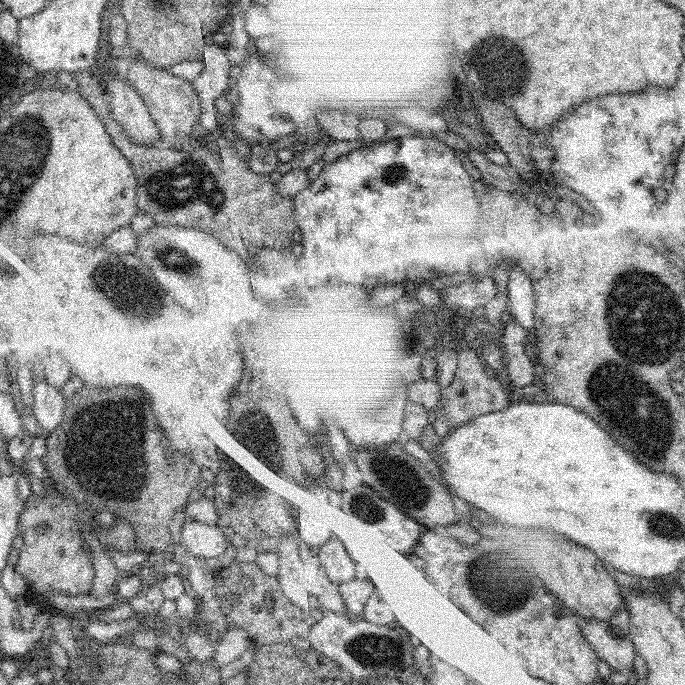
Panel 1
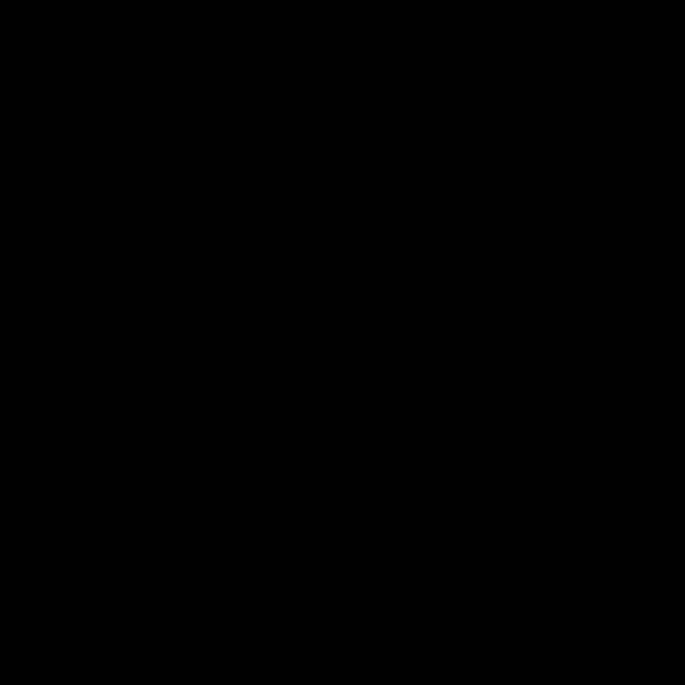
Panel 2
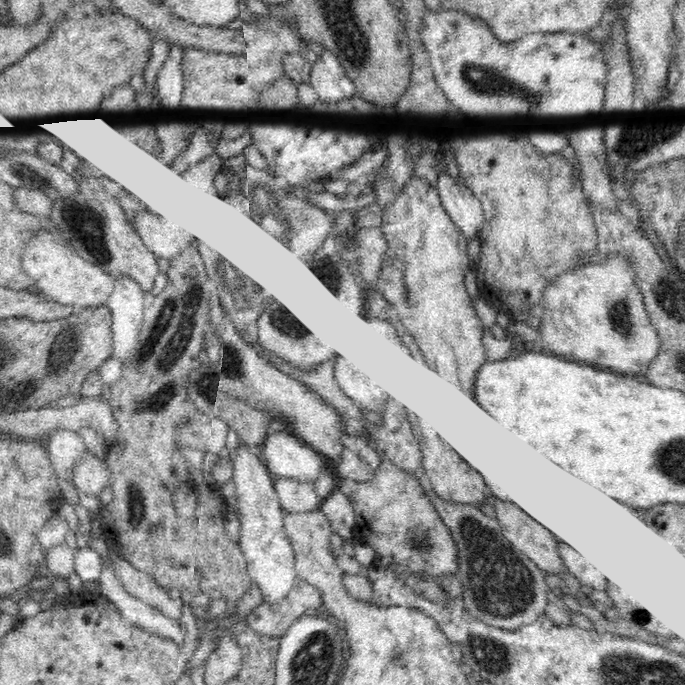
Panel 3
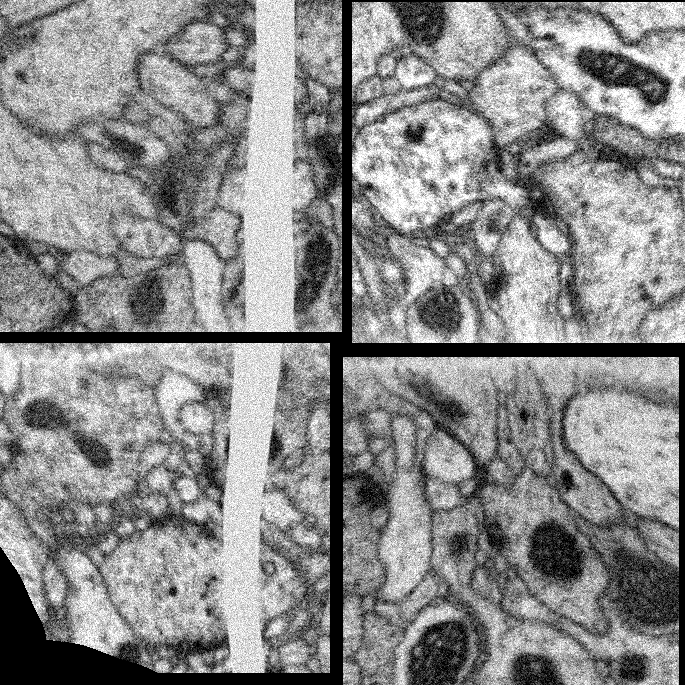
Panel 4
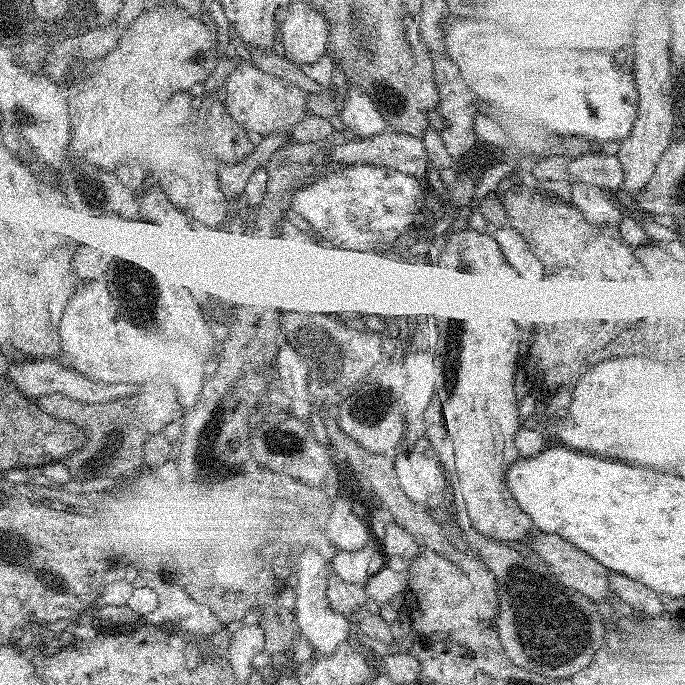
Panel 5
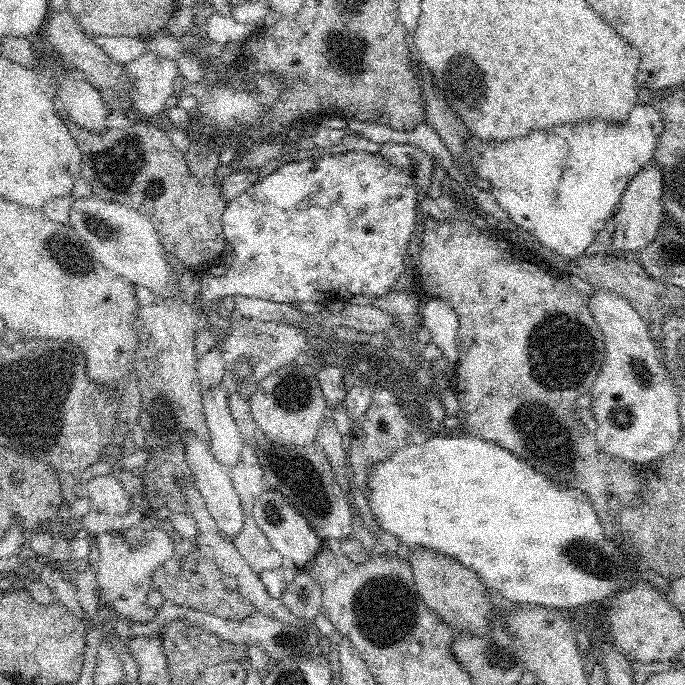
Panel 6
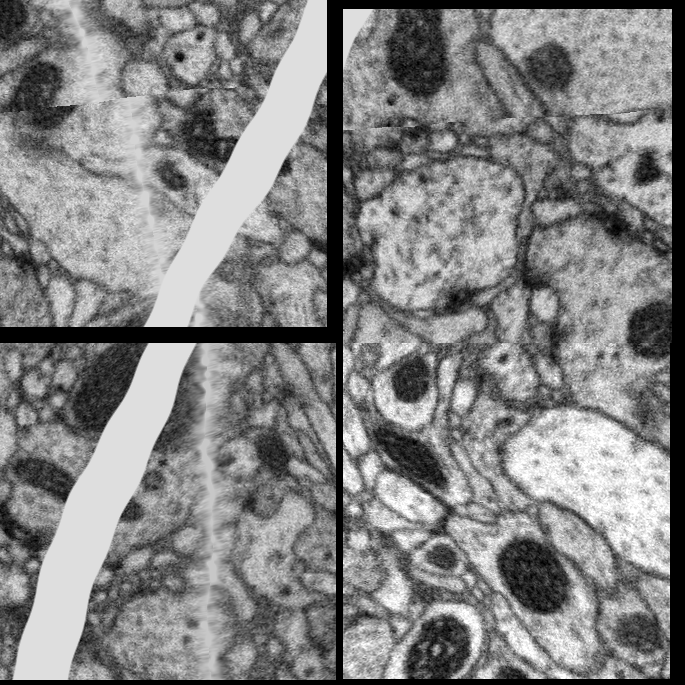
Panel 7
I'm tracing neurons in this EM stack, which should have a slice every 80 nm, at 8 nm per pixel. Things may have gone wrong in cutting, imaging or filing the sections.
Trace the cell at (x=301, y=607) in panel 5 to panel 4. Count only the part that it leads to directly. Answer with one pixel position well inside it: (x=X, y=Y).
(x=406, y=544)

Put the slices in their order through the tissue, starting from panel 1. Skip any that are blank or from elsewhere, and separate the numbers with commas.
1, 6, 7, 4, 3, 5

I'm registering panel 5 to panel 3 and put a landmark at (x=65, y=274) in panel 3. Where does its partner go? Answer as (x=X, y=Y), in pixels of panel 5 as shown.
(x=113, y=348)

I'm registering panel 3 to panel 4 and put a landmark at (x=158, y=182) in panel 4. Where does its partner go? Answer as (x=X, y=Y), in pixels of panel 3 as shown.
(x=85, y=227)

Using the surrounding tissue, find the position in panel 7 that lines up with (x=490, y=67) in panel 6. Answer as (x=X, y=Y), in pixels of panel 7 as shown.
(x=581, y=64)

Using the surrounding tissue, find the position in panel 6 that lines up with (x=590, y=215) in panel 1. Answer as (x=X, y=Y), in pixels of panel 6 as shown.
(x=535, y=247)

